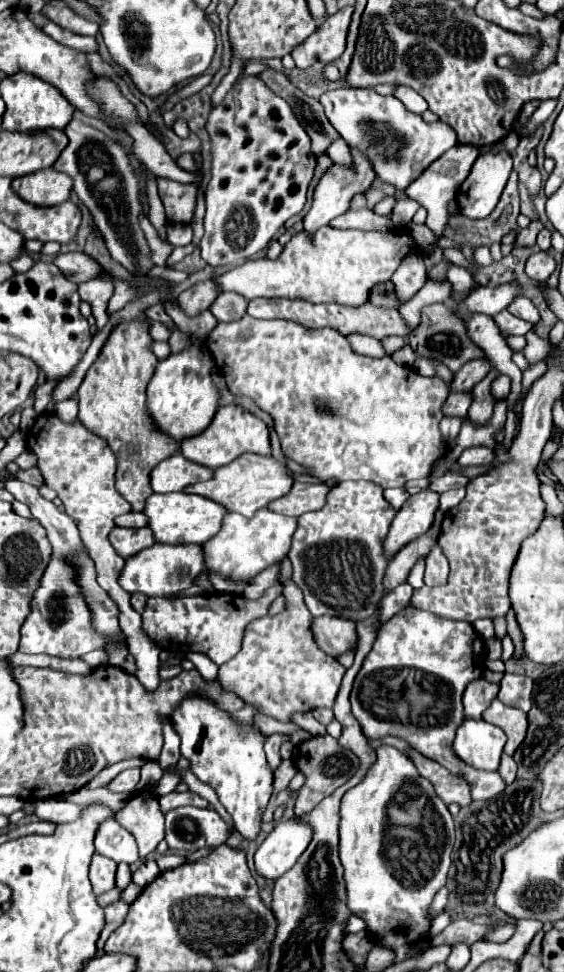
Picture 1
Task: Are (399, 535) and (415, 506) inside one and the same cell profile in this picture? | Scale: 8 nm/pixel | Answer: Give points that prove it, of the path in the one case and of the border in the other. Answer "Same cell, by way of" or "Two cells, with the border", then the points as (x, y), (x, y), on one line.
Same cell, by way of (401, 536), (419, 514)

